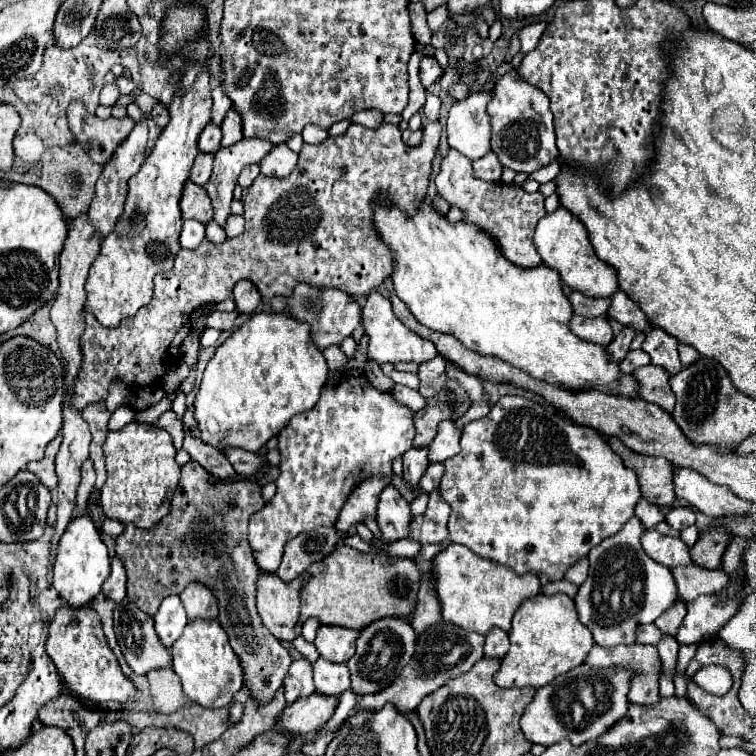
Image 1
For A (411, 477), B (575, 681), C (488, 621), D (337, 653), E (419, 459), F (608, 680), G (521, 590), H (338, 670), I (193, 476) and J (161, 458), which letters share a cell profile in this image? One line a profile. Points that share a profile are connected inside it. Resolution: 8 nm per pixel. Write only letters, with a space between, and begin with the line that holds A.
A E
B F
C G
D
H
I
J

